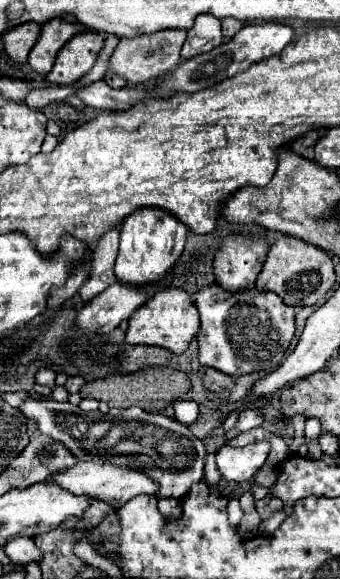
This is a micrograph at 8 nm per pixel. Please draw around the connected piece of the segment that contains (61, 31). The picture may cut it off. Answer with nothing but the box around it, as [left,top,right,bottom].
[28,18,88,74]

